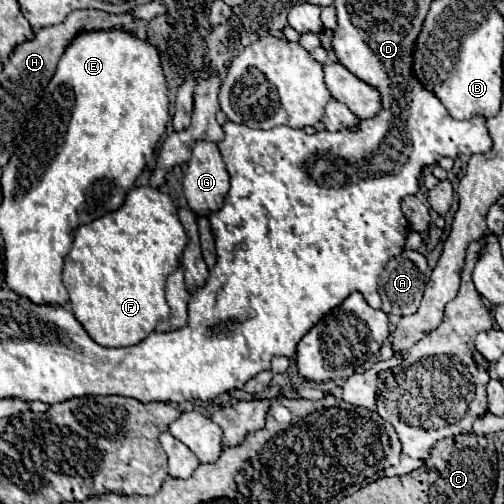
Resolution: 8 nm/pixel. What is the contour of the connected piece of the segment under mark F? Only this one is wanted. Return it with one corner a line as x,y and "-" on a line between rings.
153,186
133,188
119,210
85,224
75,232
73,246
63,266
63,284
69,292
75,318
97,344
109,348
139,344
155,330
157,322
171,316
171,308
165,300
165,282
179,268
179,258
187,242
189,236
179,222
171,196

